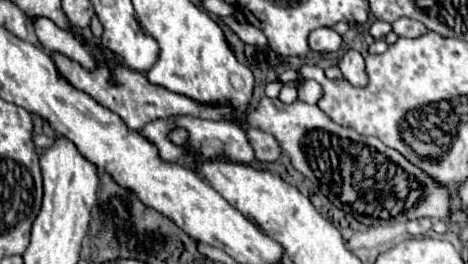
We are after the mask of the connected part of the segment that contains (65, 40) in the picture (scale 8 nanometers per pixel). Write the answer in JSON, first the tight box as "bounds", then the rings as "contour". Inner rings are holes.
{"bounds":[33,18,97,70],"contour":[[[39,18],[33,22],[33,30],[37,34],[39,44],[47,50],[47,52],[61,52],[65,56],[69,56],[71,60],[83,64],[87,70],[97,68],[97,62],[93,58],[93,54],[79,42],[75,40],[75,36],[67,30],[57,28],[51,20],[47,18]]]}

